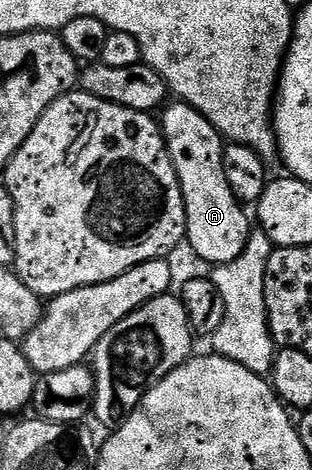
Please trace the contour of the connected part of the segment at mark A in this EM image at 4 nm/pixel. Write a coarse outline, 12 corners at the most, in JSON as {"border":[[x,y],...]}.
{"border":[[194,106],[159,125],[185,201],[187,246],[210,267],[243,252],[246,207],[225,146]]}

